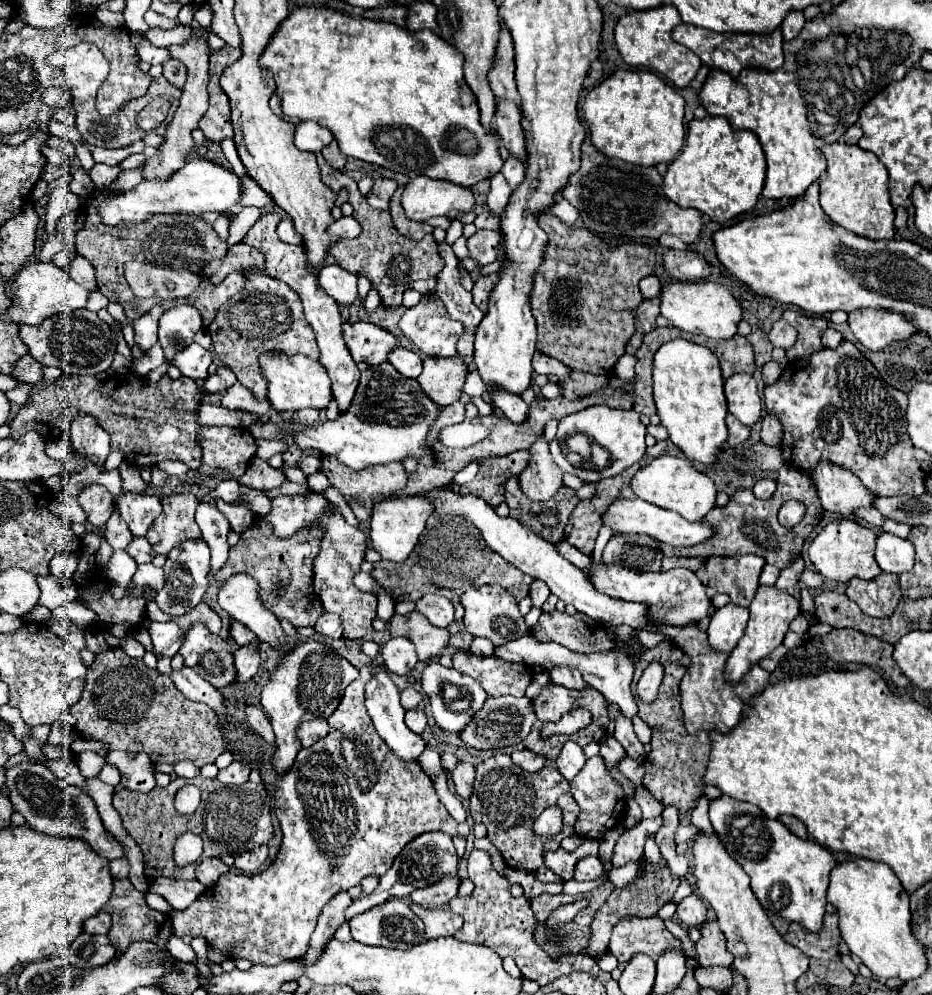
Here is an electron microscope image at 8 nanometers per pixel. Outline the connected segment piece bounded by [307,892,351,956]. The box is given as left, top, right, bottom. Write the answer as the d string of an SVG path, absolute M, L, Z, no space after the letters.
M337 892L333 896L333 900L329 900L325 904L325 908L319 914L317 928L315 928L313 936L311 936L311 944L309 944L307 956L317 956L317 952L321 952L321 944L325 944L325 940L333 938L333 932L337 930L337 926L345 922L343 912L345 912L345 908L349 904L351 904L351 896L347 892L341 892L341 894Z

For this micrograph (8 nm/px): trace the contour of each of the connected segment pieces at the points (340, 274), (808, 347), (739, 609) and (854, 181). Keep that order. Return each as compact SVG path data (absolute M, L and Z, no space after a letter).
M329 264L319 272L319 284L339 306L351 306L357 298L357 276L337 264Z
M785 310L783 318L799 332L797 342L787 350L787 360L793 362L797 358L807 358L813 352L819 352L821 346L821 336L827 330L827 320L821 316L805 316L797 310Z
M727 604L719 608L709 622L707 634L709 634L709 644L719 650L719 652L731 652L739 638L745 632L749 620L749 610L737 604Z
M843 142L823 146L821 152L827 158L827 176L819 182L819 202L823 212L835 224L869 240L893 238L895 210L887 194L887 168L879 162L879 158L859 146L849 146Z

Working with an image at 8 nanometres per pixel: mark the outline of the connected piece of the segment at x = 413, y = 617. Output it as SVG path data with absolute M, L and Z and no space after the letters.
M411 612L405 616L395 614L389 622L389 632L393 638L395 636L409 638L415 644L417 658L421 662L437 658L447 648L449 642L449 632L431 626L429 620L419 612Z

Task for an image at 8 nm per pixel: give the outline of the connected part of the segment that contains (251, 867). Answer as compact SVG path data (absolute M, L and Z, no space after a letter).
M257 846L251 852L241 852L235 856L235 868L245 874L255 874L265 866L267 852L269 852L267 846Z

